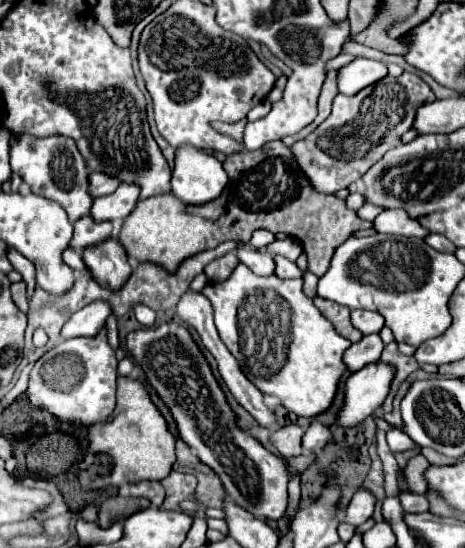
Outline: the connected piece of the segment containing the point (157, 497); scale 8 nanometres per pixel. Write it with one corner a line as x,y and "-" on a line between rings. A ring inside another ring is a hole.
130,486
130,496
146,496
150,498
152,506
160,508
164,502
164,488
162,486

